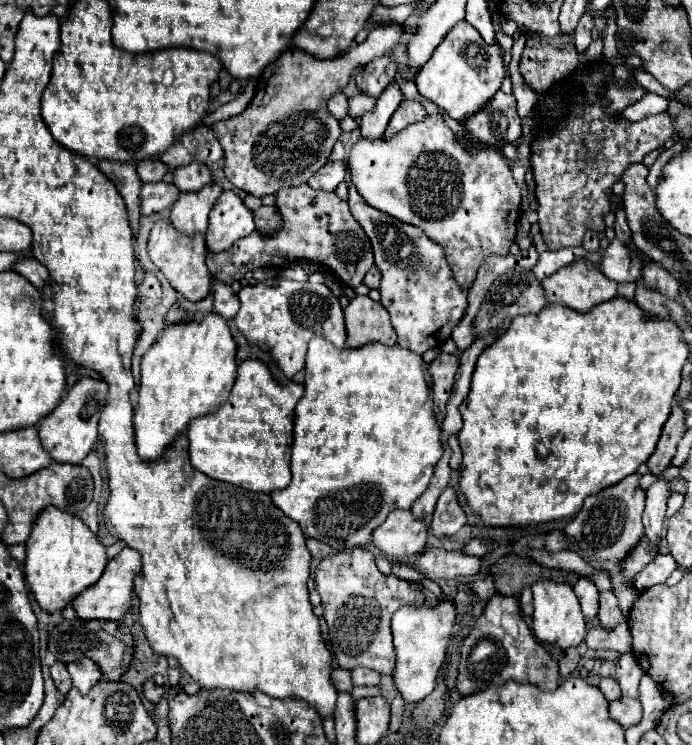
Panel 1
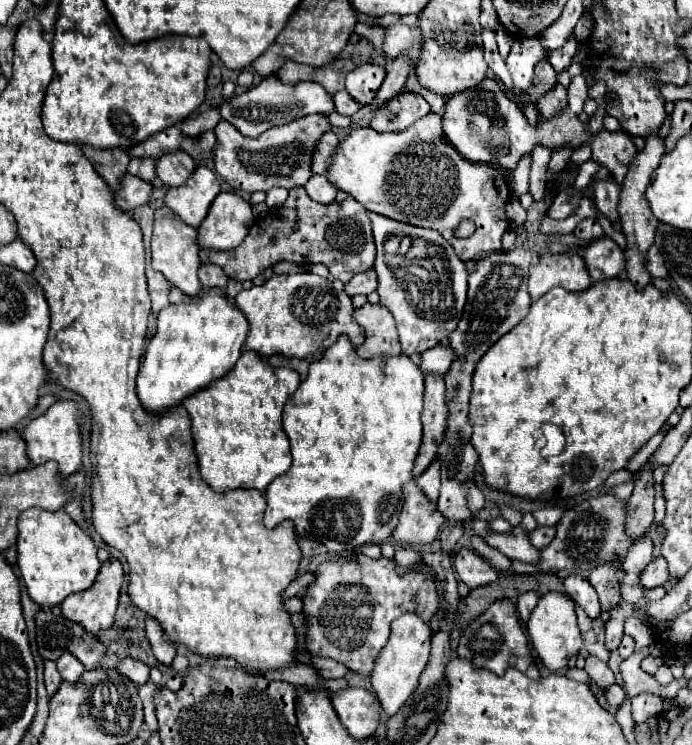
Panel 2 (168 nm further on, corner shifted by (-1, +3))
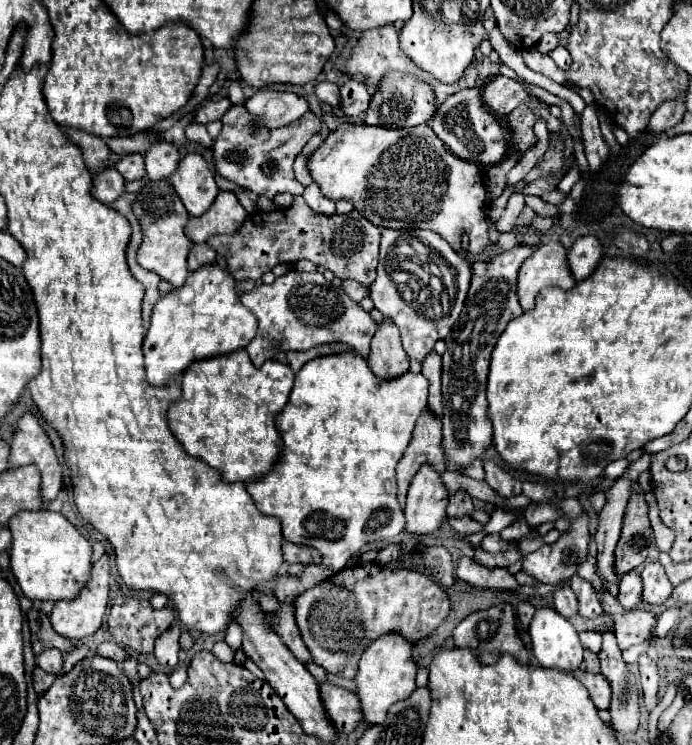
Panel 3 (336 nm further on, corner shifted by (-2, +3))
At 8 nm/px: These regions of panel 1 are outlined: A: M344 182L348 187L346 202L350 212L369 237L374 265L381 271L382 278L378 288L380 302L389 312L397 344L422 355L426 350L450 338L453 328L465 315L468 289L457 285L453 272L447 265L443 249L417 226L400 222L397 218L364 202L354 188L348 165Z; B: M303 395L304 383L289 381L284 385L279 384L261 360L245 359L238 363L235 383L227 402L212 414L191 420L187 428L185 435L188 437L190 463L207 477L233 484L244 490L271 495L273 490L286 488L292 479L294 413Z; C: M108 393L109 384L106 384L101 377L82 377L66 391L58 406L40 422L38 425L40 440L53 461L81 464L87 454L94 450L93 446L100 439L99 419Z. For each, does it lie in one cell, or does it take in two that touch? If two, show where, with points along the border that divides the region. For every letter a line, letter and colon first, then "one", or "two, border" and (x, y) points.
A: one
B: one
C: one

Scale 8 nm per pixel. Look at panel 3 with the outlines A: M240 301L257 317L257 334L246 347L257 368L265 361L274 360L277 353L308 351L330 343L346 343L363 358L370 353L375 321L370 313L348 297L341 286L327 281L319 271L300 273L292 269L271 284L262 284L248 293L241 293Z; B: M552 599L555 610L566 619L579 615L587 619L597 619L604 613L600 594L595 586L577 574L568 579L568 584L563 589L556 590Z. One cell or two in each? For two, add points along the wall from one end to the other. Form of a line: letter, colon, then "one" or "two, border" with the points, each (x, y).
A: one
B: two, border (569, 584), (577, 599), (579, 614)

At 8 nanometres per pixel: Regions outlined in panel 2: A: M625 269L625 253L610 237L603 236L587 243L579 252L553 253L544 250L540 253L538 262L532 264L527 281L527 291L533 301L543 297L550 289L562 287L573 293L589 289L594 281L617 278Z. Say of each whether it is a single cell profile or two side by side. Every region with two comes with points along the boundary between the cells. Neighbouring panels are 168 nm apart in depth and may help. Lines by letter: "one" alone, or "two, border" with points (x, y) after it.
A: two, border (580, 253), (585, 269), (593, 281)

